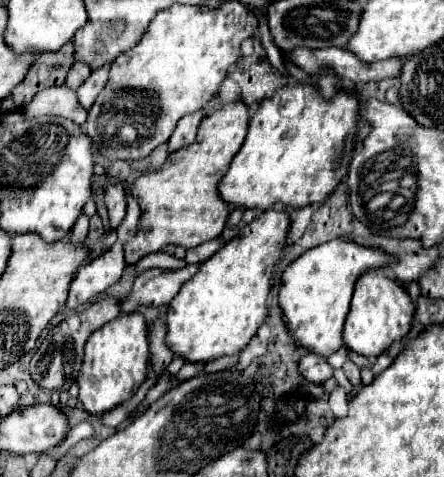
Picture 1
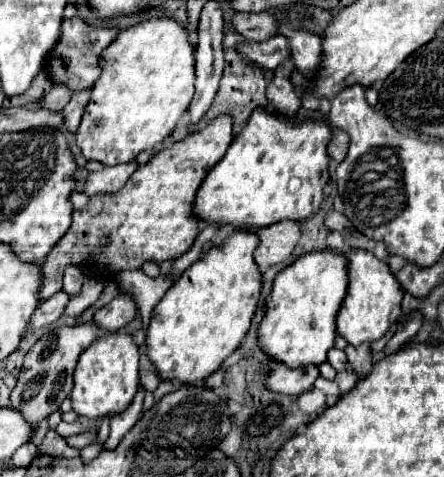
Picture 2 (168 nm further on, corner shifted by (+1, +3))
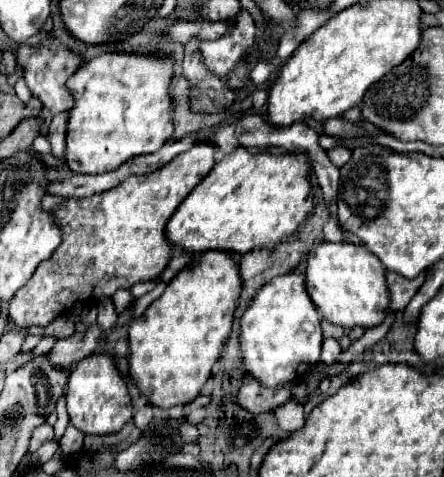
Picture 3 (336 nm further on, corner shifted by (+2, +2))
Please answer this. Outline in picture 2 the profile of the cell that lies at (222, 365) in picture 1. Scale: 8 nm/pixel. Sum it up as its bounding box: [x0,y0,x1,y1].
[140,371,160,392]

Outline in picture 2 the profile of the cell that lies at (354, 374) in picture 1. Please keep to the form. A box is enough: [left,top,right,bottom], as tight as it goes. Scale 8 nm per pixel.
[327,347,349,371]

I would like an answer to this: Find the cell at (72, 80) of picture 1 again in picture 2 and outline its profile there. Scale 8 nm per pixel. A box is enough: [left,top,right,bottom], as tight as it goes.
[41,87,71,113]

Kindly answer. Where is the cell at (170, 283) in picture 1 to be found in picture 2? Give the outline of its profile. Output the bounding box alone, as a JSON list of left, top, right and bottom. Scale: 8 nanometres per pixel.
[93,295,137,333]

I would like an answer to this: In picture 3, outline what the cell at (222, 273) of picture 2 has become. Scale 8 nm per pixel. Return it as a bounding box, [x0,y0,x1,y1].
[128,250,240,408]

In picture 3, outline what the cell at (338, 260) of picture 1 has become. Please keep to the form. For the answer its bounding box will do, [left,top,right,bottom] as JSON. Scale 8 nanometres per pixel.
[242,272,322,386]

